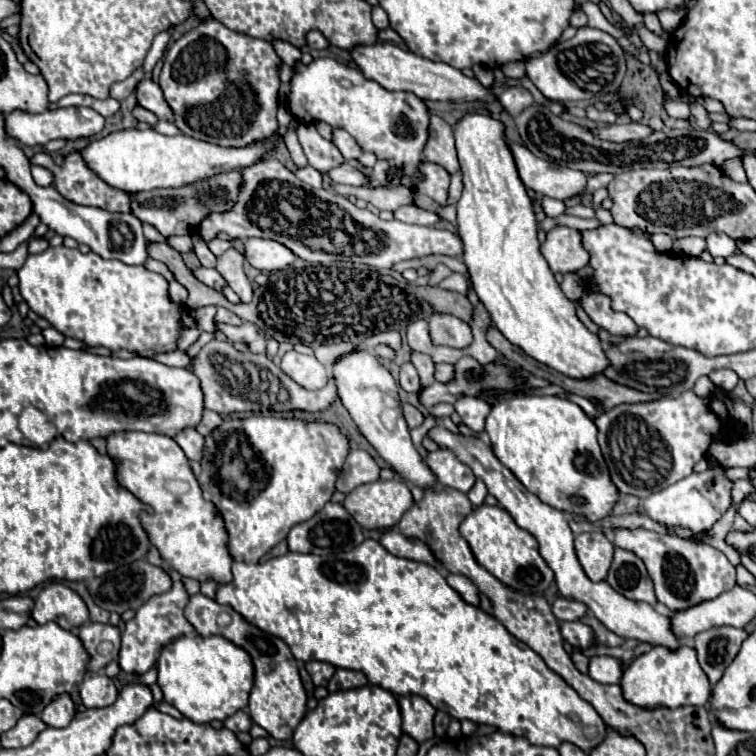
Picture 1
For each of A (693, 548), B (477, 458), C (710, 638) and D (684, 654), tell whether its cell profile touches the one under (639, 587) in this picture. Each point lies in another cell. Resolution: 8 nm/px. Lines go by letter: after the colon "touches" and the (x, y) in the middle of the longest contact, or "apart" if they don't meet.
A: touches (645, 567)
B: touches (627, 597)
C: apart
D: apart

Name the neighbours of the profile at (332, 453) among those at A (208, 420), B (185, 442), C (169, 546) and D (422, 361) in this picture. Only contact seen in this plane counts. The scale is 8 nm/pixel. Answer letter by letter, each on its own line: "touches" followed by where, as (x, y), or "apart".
A: touches (214, 429)
B: touches (203, 449)
C: touches (220, 514)
D: apart

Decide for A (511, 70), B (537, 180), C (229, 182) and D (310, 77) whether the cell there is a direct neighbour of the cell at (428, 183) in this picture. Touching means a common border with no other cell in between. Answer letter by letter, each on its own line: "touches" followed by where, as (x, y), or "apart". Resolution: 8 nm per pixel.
A: apart
B: apart
C: apart
D: touches (420, 173)

